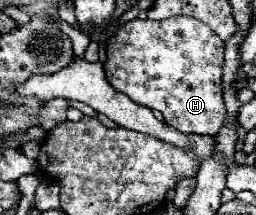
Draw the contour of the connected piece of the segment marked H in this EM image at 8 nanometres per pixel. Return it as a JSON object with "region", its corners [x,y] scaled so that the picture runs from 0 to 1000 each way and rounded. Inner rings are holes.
{"region":[[[516,88],[422,191],[422,274],[406,321],[453,423],[500,442],[539,488],[625,516],[641,563],[703,619],[836,637],[883,544],[859,377],[867,293],[875,191],[773,88]]]}

